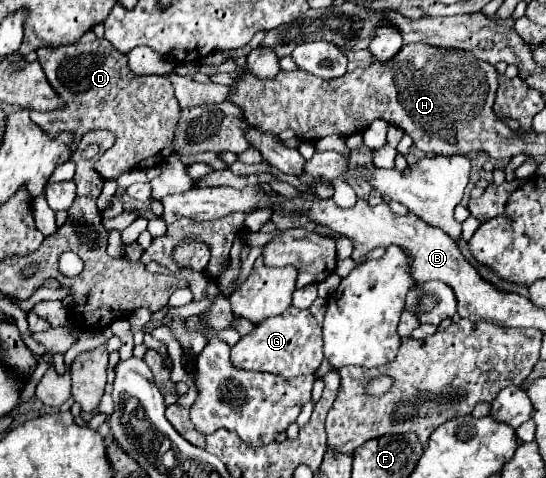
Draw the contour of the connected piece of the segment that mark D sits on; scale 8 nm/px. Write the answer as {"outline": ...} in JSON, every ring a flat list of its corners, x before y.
{"outline":[[92,31,74,45,42,47,36,53,52,89,62,97,64,107,48,111,46,117,34,111,34,123,52,137,62,131,76,133,72,151,86,131,112,129,116,142,94,166,104,179,160,165,174,153,174,129,182,111,168,75,140,75,134,79,126,65,126,55,118,53,106,39,98,39]]}

